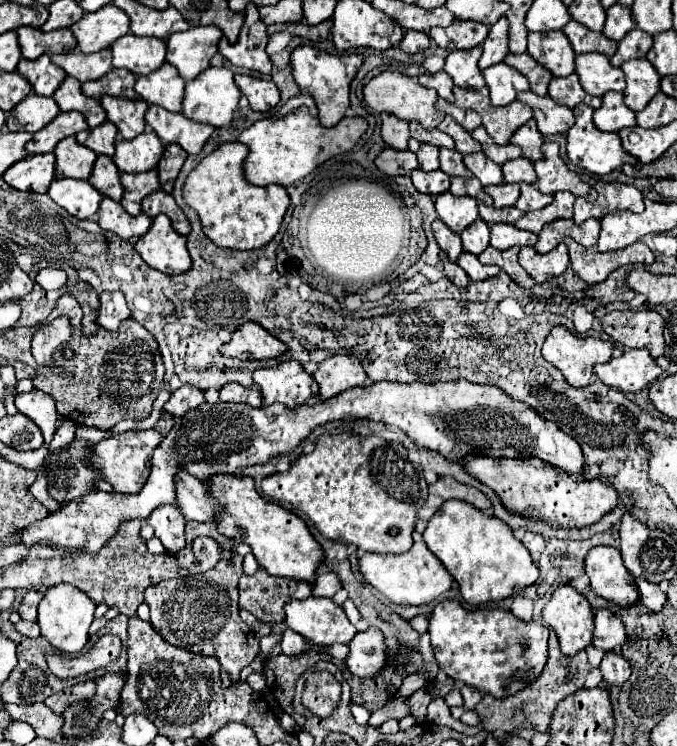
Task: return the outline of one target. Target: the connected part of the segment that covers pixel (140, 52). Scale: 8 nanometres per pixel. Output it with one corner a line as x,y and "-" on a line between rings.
133,33
119,37
113,45
113,67
129,69
133,75
147,75
165,61
165,41
155,37
137,37

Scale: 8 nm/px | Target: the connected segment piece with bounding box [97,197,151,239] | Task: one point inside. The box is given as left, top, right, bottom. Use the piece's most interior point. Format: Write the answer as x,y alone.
112,217

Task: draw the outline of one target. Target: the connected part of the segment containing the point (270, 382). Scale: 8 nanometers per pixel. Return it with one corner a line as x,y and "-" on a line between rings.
289,359
285,363
279,363
277,367
261,367
253,371
253,381
259,385
261,395
263,395
263,405
273,405
273,403
283,403
287,407
299,407
309,401
309,397
317,397
317,385
315,379
305,373
303,365
295,359

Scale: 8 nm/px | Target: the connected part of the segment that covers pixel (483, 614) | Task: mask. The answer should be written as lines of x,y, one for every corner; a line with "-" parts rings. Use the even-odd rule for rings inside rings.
453,599
441,601
435,605
435,609
431,613
429,635
431,635
433,655
435,655
441,671
445,671
453,681
475,687
493,697
509,697
509,695
515,695
517,691
525,689
539,677
539,673
543,671
543,667
547,663
549,631
537,621
525,623
525,621
513,617
513,613
503,611
503,609
477,609
477,611
467,613
459,601
453,601

